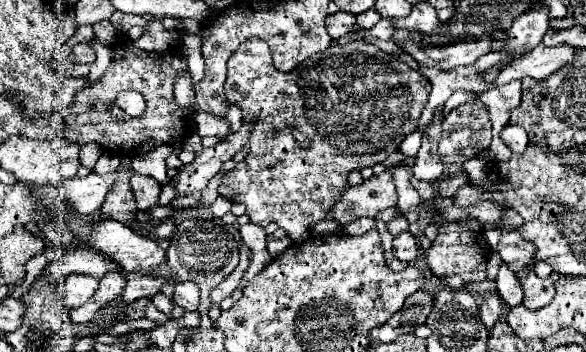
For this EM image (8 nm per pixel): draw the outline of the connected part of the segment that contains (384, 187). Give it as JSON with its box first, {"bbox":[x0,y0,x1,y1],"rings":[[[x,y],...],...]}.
{"bbox":[329,174,397,226],"rings":[[[379,174],[363,180],[359,186],[347,186],[341,200],[331,206],[329,214],[341,226],[353,222],[361,216],[375,218],[381,210],[393,208],[397,200],[397,190],[393,184],[393,174]]]}

